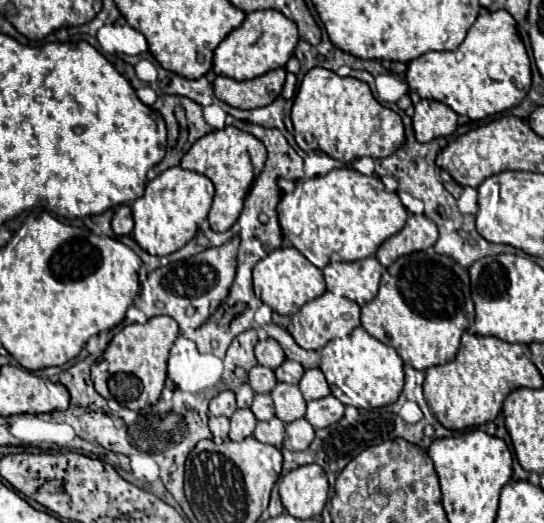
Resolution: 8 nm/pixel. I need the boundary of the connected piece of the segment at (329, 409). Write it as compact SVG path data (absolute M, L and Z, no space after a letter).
M327 395L323 399L315 399L315 401L307 403L305 419L315 429L323 429L323 427L337 423L343 417L343 409L345 409L345 405L339 403L339 399L335 399L333 395Z

